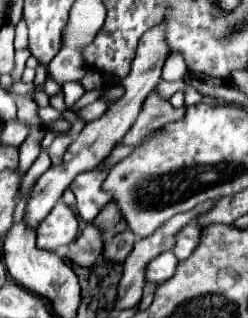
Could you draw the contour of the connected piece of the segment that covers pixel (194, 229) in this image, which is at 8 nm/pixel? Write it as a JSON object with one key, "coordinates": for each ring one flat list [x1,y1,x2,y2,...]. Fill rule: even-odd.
{"coordinates":[[190,223,190,225,186,225,180,233,178,233,178,237,176,237,176,245,174,245,174,249,172,249,172,253,178,257,178,261,186,261,190,255,192,255,192,251,198,247,198,243,200,243,200,233,202,233,202,227,198,225,198,223]]}

